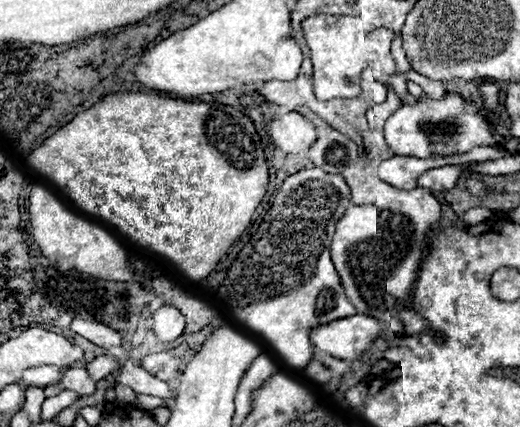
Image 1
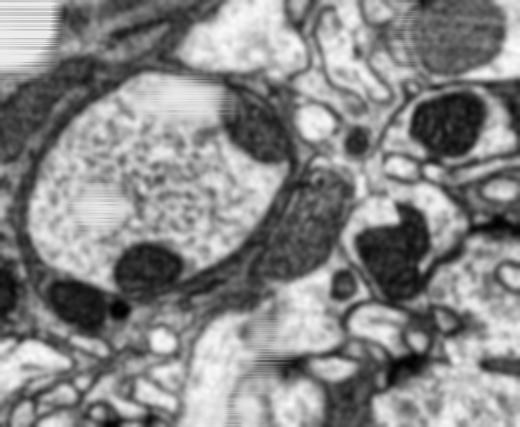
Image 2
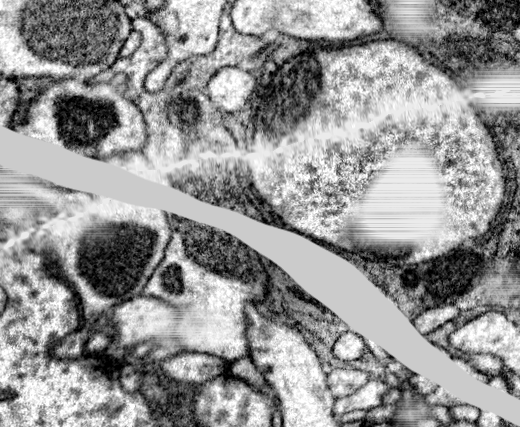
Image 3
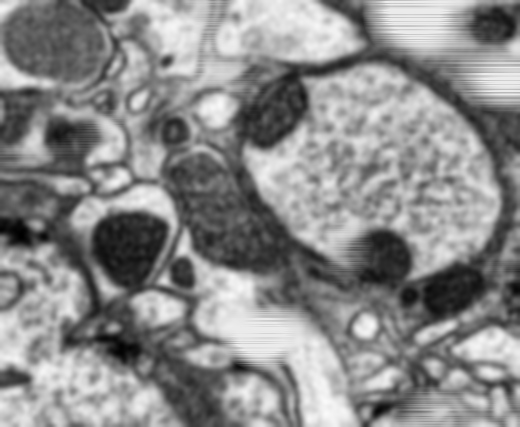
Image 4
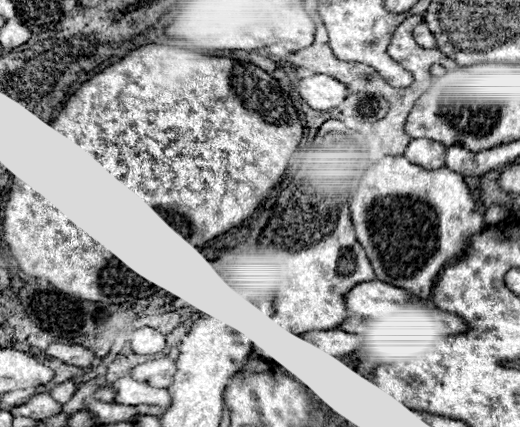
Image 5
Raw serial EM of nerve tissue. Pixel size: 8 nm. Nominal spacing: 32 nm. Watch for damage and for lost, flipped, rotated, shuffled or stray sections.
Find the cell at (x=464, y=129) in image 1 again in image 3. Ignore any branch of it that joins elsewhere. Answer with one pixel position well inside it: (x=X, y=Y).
(x=72, y=119)

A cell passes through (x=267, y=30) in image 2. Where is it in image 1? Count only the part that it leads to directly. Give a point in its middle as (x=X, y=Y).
(x=247, y=41)

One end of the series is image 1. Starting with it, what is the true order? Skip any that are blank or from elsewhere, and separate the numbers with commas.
1, 4, 3, 5, 2

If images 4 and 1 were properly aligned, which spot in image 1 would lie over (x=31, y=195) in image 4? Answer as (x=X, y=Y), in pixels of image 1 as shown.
(x=481, y=187)

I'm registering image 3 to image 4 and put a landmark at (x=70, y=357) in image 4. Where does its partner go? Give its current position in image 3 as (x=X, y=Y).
(x=56, y=374)

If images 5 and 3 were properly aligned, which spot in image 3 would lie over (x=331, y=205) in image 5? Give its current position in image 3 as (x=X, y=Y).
(x=193, y=234)

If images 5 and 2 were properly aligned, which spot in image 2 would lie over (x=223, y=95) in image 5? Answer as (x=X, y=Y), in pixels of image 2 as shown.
(x=213, y=127)

